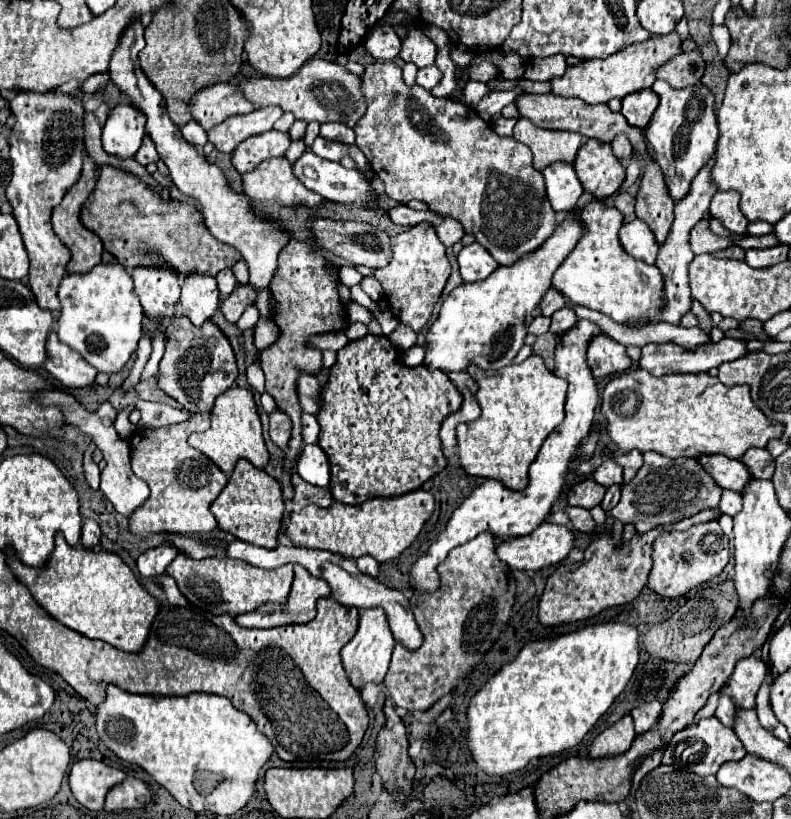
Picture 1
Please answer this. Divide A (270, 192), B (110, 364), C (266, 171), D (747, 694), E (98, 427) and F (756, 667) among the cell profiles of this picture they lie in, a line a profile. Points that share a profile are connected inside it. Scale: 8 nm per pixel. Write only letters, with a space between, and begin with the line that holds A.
A C
B
D F
E

